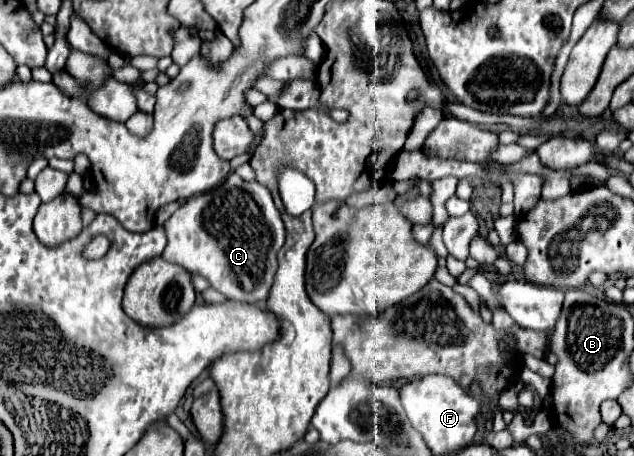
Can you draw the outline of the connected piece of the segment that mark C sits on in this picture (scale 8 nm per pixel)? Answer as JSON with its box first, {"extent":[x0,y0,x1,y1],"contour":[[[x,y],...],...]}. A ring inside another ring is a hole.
{"extent":[163,173,285,301],"contour":[[[231,173],[219,187],[187,199],[165,223],[167,247],[163,257],[191,273],[203,275],[227,299],[265,301],[277,271],[277,251],[285,241],[285,227],[271,191],[257,181],[243,181]]]}

